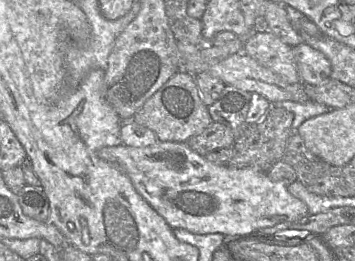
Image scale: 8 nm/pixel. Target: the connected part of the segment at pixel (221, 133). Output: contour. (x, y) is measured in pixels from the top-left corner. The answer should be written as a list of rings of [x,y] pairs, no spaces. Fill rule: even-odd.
[[[213,122],[201,134],[192,137],[186,144],[201,156],[222,148],[231,148],[236,141],[236,133],[228,126]]]

